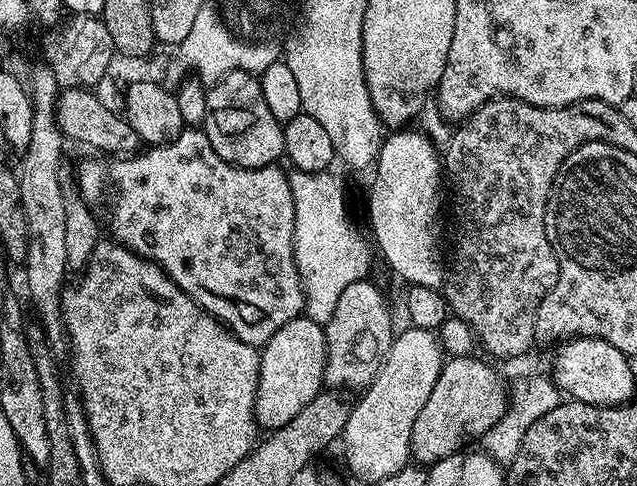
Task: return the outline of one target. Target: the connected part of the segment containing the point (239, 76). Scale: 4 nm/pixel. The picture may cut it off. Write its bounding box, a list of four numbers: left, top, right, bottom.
[201,69,284,169]

